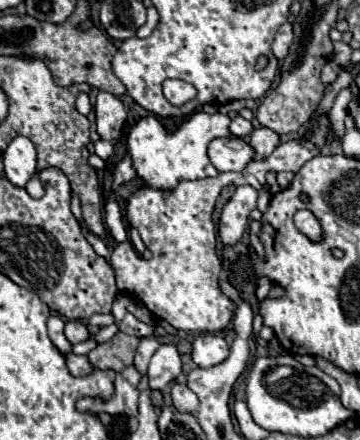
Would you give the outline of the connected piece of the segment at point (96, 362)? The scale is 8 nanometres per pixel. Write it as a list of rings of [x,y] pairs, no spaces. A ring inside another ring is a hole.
[[[117,332],[109,342],[93,348],[87,358],[93,370],[113,370],[121,372],[125,366],[133,364],[133,354],[139,344],[137,336],[129,336],[125,332]]]

